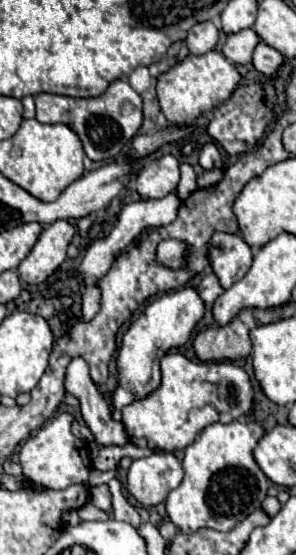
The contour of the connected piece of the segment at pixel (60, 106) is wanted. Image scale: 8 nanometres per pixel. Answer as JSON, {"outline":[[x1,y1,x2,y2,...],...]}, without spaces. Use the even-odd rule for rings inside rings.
{"outline":[[117,79,109,85,109,89,91,99,73,99,53,93,39,93,35,95,35,107,37,107,37,121,39,123,65,123,69,125,81,139,85,155,91,161,105,161,111,157,117,157,129,141,137,135,141,123,143,123,143,103,141,95,133,91,127,79]]}

